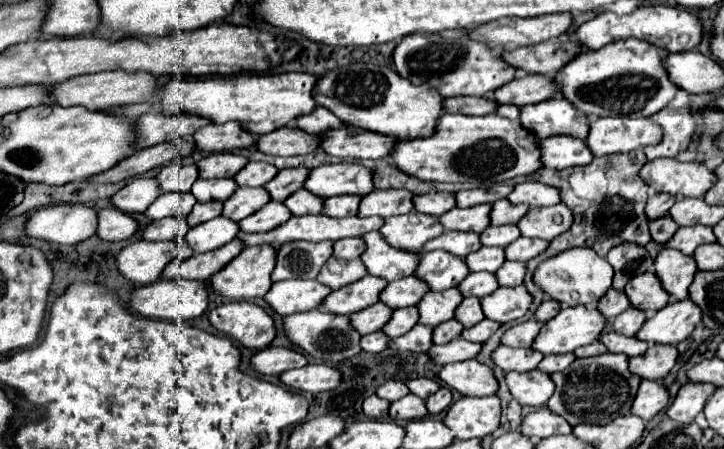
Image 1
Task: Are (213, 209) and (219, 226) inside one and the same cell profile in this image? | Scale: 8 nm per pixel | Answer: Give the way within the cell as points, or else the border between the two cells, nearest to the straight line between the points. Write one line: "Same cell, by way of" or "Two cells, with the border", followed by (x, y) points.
Two cells, with the border (190, 227), (195, 227), (199, 224), (204, 224), (206, 221), (211, 221), (212, 219), (214, 219), (214, 217), (219, 217), (222, 214)

